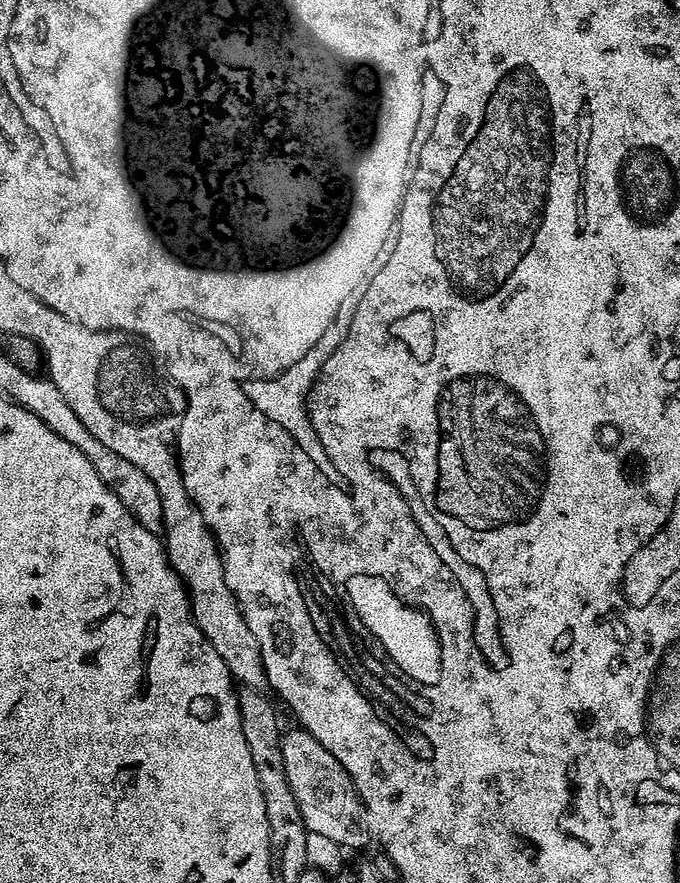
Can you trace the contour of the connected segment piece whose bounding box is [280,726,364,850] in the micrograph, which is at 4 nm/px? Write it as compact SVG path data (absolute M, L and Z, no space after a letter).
M293 726L281 735L282 762L286 762L286 780L290 782L290 790L294 790L294 798L298 798L298 810L302 814L304 824L309 832L322 834L345 849L360 848L364 844L364 836L360 833L360 816L362 820L362 803L356 792L350 774L323 748L305 728Z

